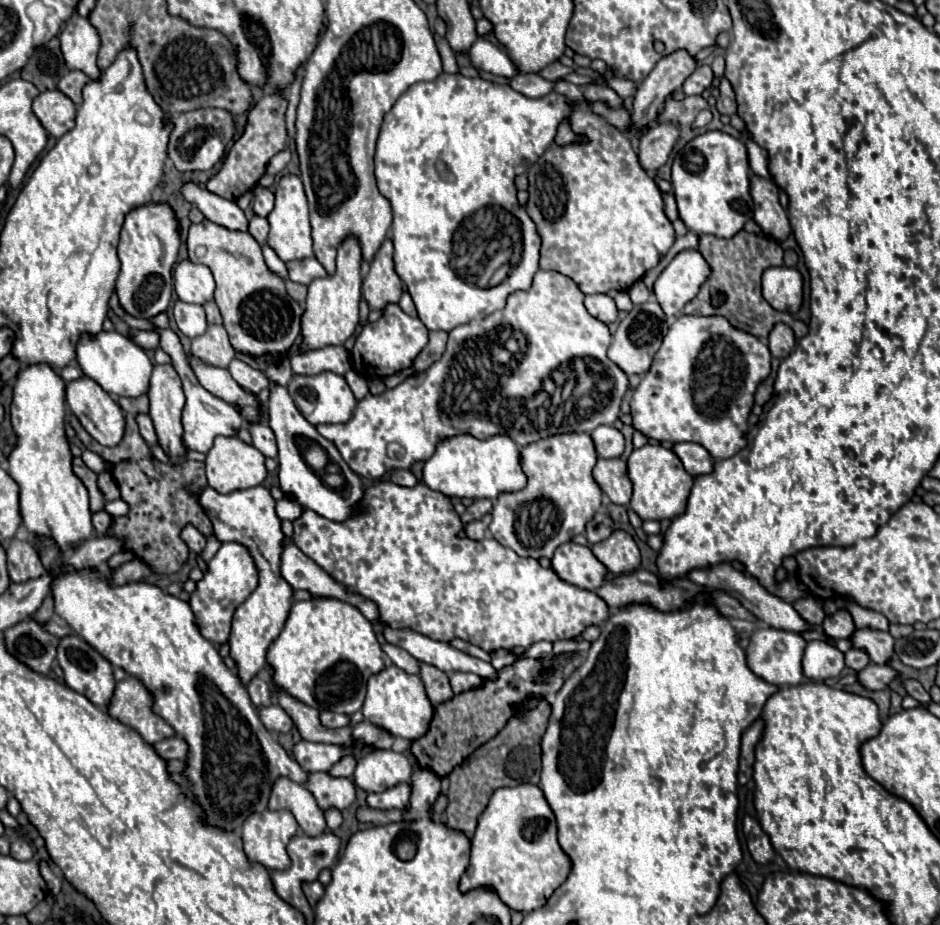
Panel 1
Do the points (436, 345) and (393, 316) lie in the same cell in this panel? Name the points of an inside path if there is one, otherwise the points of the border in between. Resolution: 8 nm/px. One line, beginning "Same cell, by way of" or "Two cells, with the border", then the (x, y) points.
Two cells, with the border (410, 370), (413, 361), (416, 359), (416, 356), (424, 349), (424, 346), (426, 346), (426, 344), (428, 343), (429, 331)

